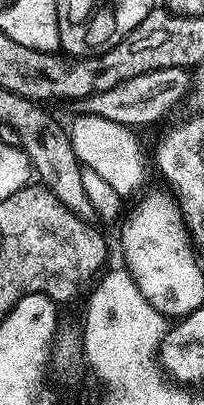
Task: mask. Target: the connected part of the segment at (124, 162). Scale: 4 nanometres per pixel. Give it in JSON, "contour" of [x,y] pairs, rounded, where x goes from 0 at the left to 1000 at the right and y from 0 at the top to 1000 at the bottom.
{"contour":[[[387,281],[377,291],[363,306],[338,306],[333,331],[387,402],[490,427],[578,481],[632,486],[696,452],[696,383],[672,343],[647,336],[662,331],[598,304],[529,299],[529,289]]]}

